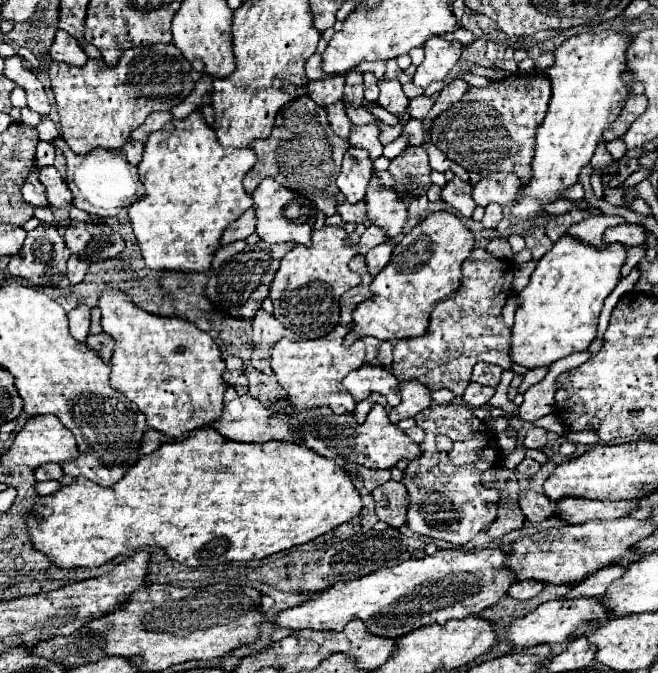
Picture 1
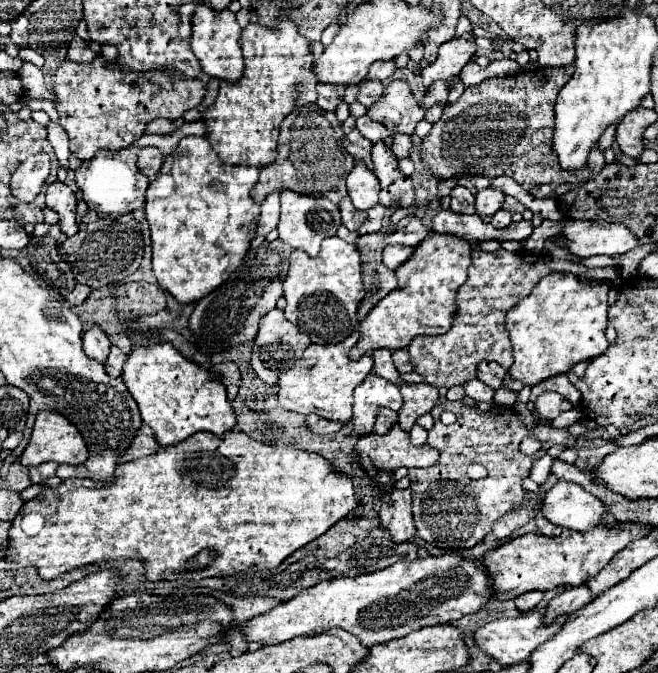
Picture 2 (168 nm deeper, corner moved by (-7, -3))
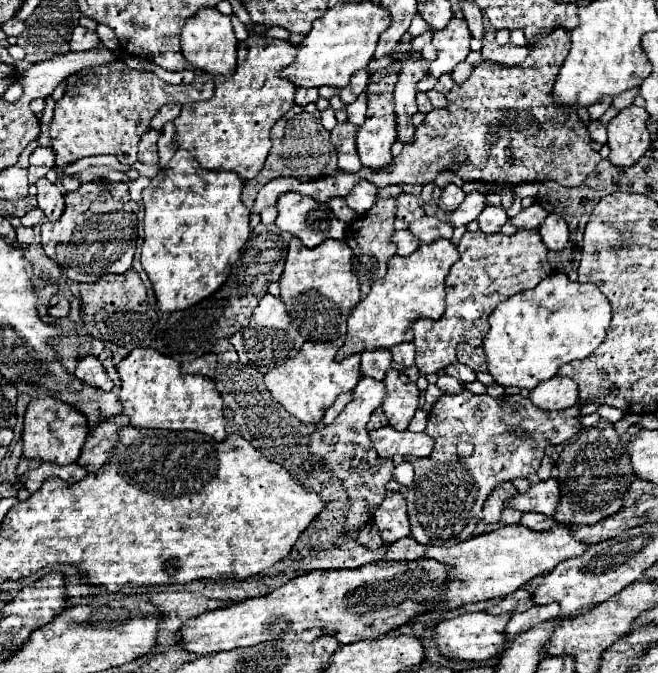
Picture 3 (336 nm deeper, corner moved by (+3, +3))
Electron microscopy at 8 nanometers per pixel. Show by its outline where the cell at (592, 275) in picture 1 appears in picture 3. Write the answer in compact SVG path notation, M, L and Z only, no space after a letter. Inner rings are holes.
M552 272L552 276L544 278L536 288L524 290L500 302L490 314L488 318L490 330L484 336L484 344L482 344L488 356L488 372L494 376L496 384L500 386L518 386L518 388L532 390L536 384L554 378L562 364L588 358L606 338L610 318L612 318L612 308L606 296L600 294L594 288L594 284L572 282L566 274Z

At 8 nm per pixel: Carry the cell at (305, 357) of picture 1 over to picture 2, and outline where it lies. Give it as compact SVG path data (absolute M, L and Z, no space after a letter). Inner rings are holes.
M358 332L350 334L350 338L334 344L322 346L312 344L304 350L302 358L294 362L294 366L280 374L278 378L278 400L286 410L298 414L318 414L328 420L350 420L352 418L352 392L364 382L364 378L372 372L372 356L366 354L360 360L350 360L348 352L358 342Z

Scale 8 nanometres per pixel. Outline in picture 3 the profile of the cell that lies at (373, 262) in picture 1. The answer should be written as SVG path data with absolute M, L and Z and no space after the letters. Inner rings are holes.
M396 230L394 236L392 236L392 242L396 244L396 254L400 256L410 256L418 246L420 246L420 240L416 240L408 230Z

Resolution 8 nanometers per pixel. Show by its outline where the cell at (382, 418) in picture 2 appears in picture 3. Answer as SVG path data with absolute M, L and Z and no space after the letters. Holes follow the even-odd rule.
M376 408L374 412L372 412L372 416L370 416L370 422L368 422L368 430L376 430L376 428L382 428L382 426L388 426L388 420L386 420L386 416L384 416L384 412L382 412L382 408Z

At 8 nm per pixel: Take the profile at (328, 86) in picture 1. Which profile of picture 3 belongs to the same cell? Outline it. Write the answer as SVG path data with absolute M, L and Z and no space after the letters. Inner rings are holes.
M298 88L296 92L296 104L306 106L310 102L318 100L318 88Z

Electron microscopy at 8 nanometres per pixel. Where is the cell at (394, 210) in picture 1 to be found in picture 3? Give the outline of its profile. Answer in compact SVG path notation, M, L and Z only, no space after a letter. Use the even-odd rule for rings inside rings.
M396 64L394 68L388 70L380 70L376 74L372 74L370 84L366 88L368 92L368 114L366 114L366 122L358 128L356 134L356 144L358 144L358 154L362 160L362 166L366 168L386 168L388 164L392 164L392 144L396 142L396 114L394 114L394 102L392 102L392 92L394 92L394 84L398 80L398 72L400 72L400 64Z

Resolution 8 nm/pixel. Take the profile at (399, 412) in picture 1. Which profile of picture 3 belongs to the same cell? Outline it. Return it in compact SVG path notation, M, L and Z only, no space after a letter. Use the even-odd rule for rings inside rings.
M388 370L384 384L388 388L388 394L384 398L382 410L388 416L390 426L394 426L396 430L406 430L414 412L418 410L420 402L420 390L416 384L402 384L398 378L398 370Z

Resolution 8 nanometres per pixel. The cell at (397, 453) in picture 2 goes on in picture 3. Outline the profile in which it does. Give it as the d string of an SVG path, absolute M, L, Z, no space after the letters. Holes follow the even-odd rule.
M384 426L380 430L370 432L370 440L382 458L400 456L430 456L434 448L434 440L428 434L416 434L410 430L398 432L392 426Z

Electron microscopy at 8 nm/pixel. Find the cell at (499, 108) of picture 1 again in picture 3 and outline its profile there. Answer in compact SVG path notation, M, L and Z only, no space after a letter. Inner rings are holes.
M554 30L548 36L550 36L550 60L546 64L542 62L542 56L540 56L540 68L504 66L496 62L482 62L480 66L476 66L472 76L464 84L460 86L456 84L448 92L448 106L452 108L434 108L432 112L428 112L426 120L416 128L414 140L404 144L402 154L396 156L388 168L376 170L376 172L370 168L362 168L356 174L338 170L314 182L300 182L296 178L274 178L260 188L252 212L260 214L264 208L276 206L278 196L284 192L298 192L318 202L326 202L332 196L346 196L360 178L376 184L378 188L384 188L388 184L428 184L428 182L434 182L438 172L442 170L456 172L464 182L484 178L484 182L498 182L498 184L520 184L520 182L558 182L562 186L582 184L602 158L598 152L590 148L588 130L586 126L582 126L578 116L568 114L566 110L560 110L552 100L552 86L558 76L560 64L568 56L570 36L566 30Z

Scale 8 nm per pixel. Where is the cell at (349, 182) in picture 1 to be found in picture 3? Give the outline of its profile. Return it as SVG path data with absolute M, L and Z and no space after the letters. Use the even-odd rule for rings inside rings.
M360 180L360 184L356 184L352 192L348 192L346 202L358 214L368 212L376 202L376 190L378 188L374 184L368 184L368 180Z

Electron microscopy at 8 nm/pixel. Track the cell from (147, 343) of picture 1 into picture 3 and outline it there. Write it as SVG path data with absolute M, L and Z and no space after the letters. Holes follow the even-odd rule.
M136 348L118 364L120 374L120 402L124 414L130 416L136 428L160 428L160 430L196 430L224 440L224 404L214 382L206 376L184 374L180 362L170 360L154 348Z

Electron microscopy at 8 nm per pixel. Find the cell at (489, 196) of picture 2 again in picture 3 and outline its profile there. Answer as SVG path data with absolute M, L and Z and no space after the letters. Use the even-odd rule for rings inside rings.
M478 190L466 194L464 202L460 204L460 208L456 208L452 212L452 226L466 226L468 222L476 220L478 214L484 210L486 206L486 196Z

